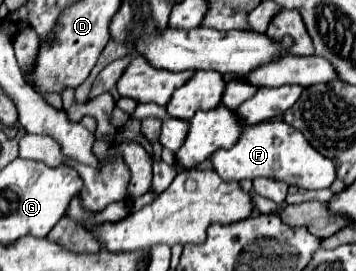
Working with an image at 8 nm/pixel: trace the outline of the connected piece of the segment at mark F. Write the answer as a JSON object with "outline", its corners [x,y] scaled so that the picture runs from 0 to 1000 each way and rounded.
{"outline":[[[787,439],[742,446],[730,461],[691,469],[669,520],[646,550],[607,557],[596,579],[596,624],[629,653],[629,668],[680,668],[719,653],[758,653],[826,683],[837,697],[916,697],[944,668],[944,616],[933,594],[888,565],[854,498]]]}

